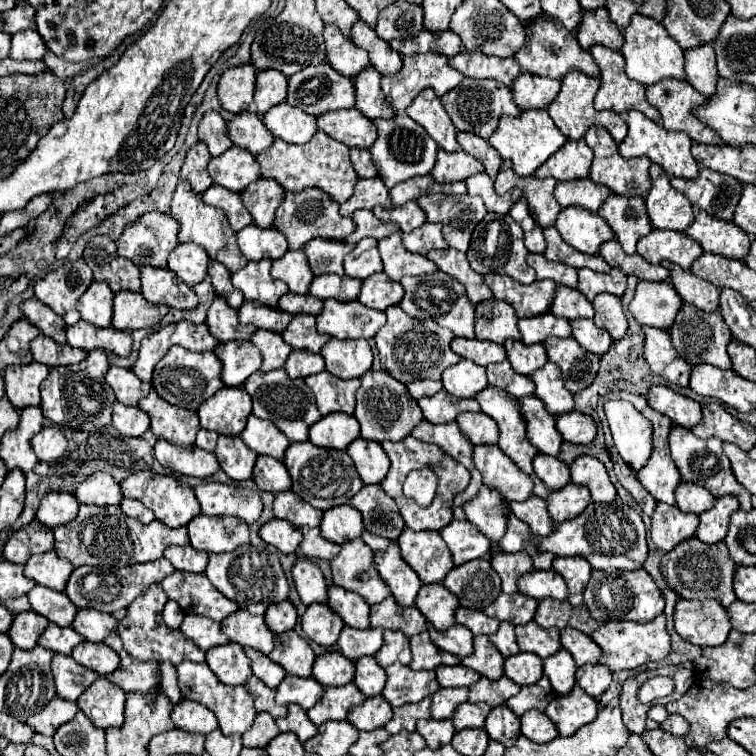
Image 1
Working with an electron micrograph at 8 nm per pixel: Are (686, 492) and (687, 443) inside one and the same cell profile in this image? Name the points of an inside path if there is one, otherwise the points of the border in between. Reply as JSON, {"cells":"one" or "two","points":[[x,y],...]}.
{"cells":"two","points":[[681,481],[693,482],[698,486],[703,486],[717,499]]}

